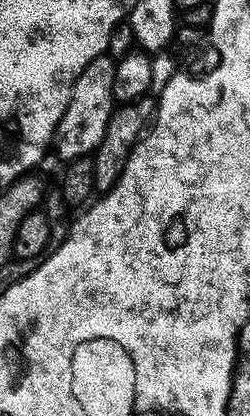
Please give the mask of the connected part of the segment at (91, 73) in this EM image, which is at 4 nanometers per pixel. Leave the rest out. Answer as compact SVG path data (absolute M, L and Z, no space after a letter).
M105 54L89 61L89 65L85 65L85 69L73 85L69 105L57 125L53 140L53 151L56 151L63 161L91 155L101 145L101 137L105 137L105 129L111 120L111 113L117 106L113 97L113 73L116 60L111 58L110 54Z

